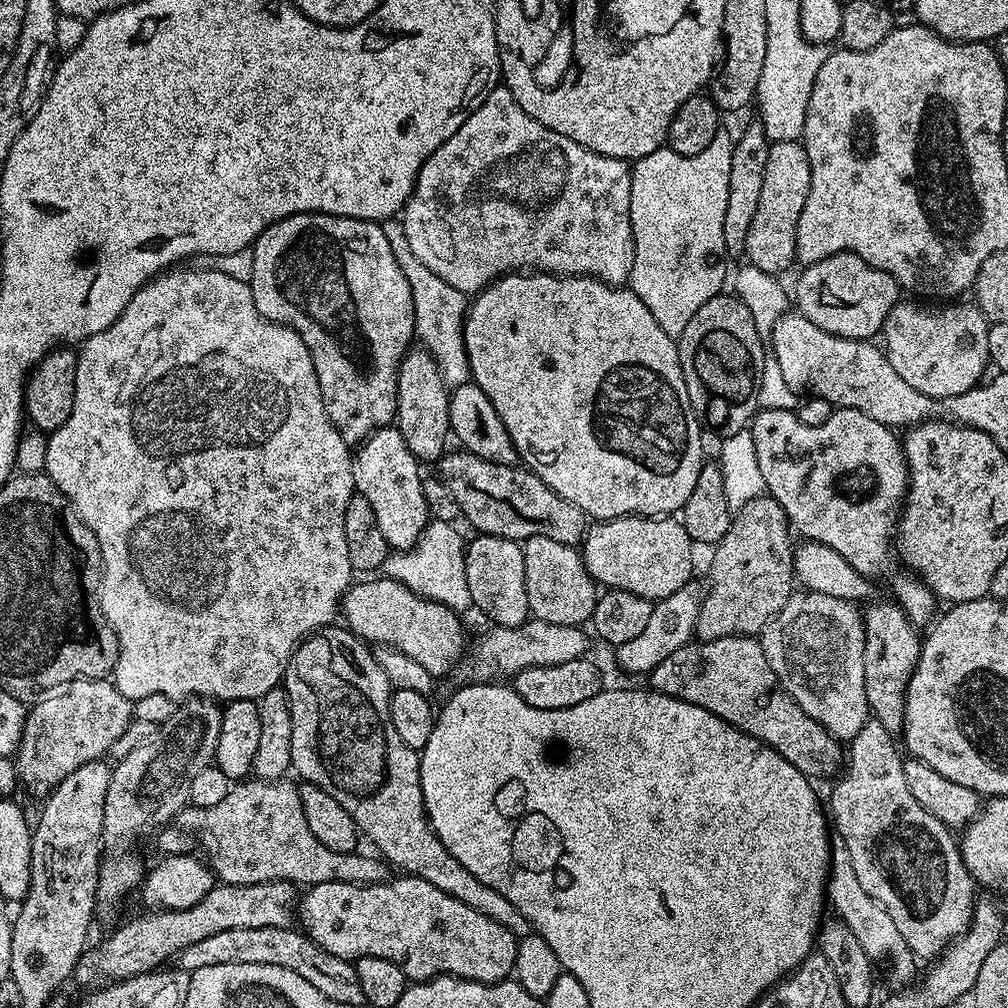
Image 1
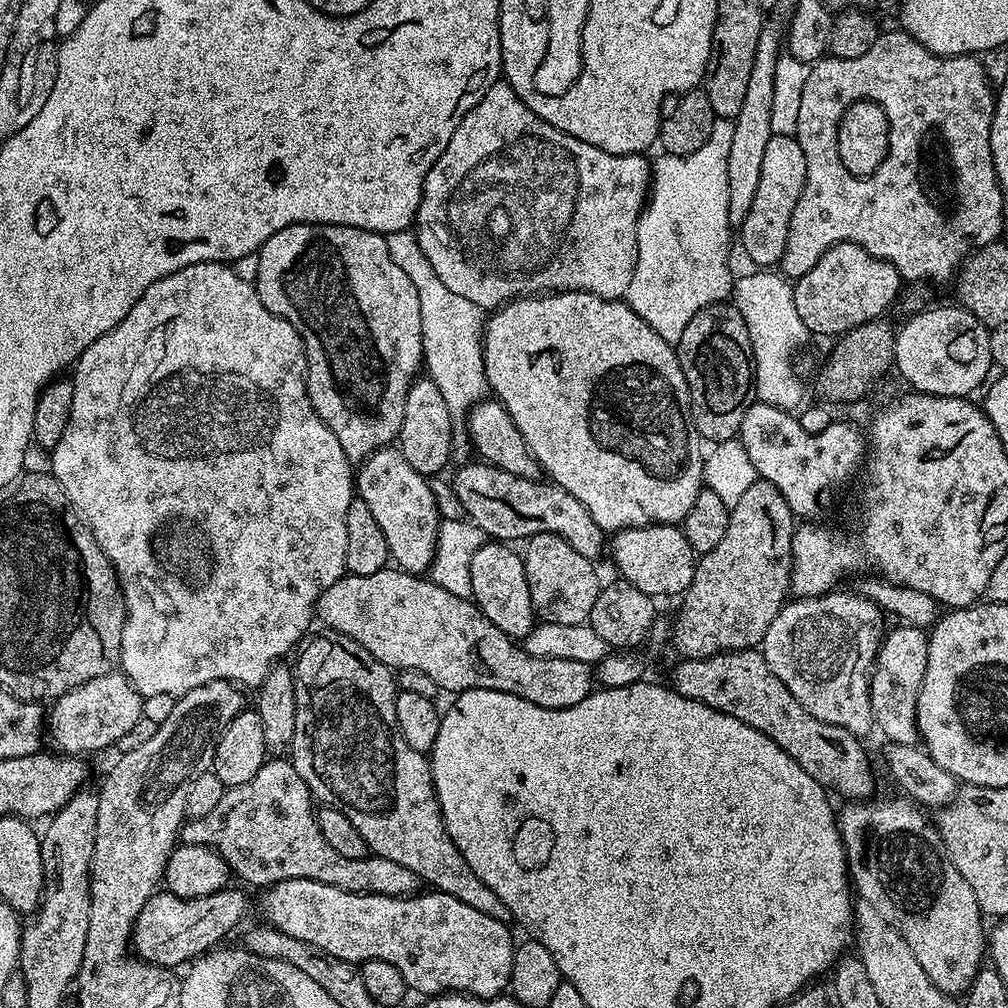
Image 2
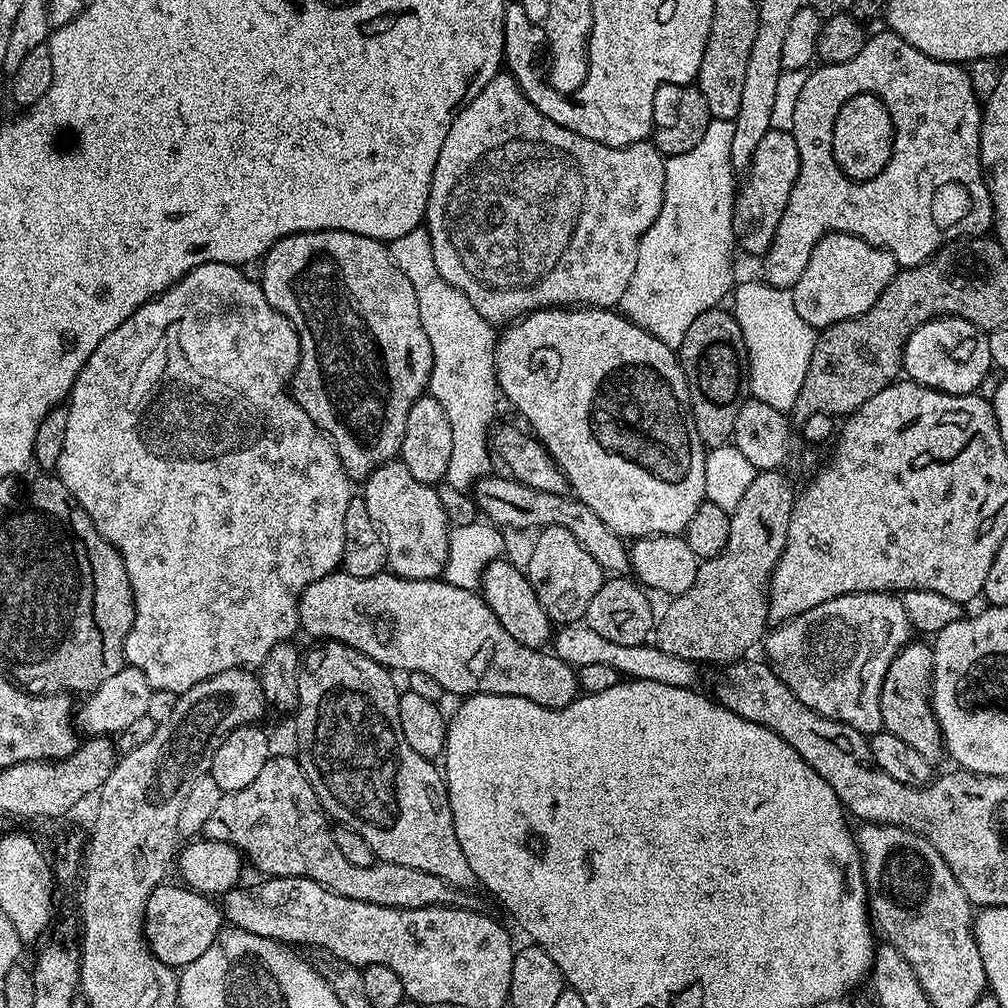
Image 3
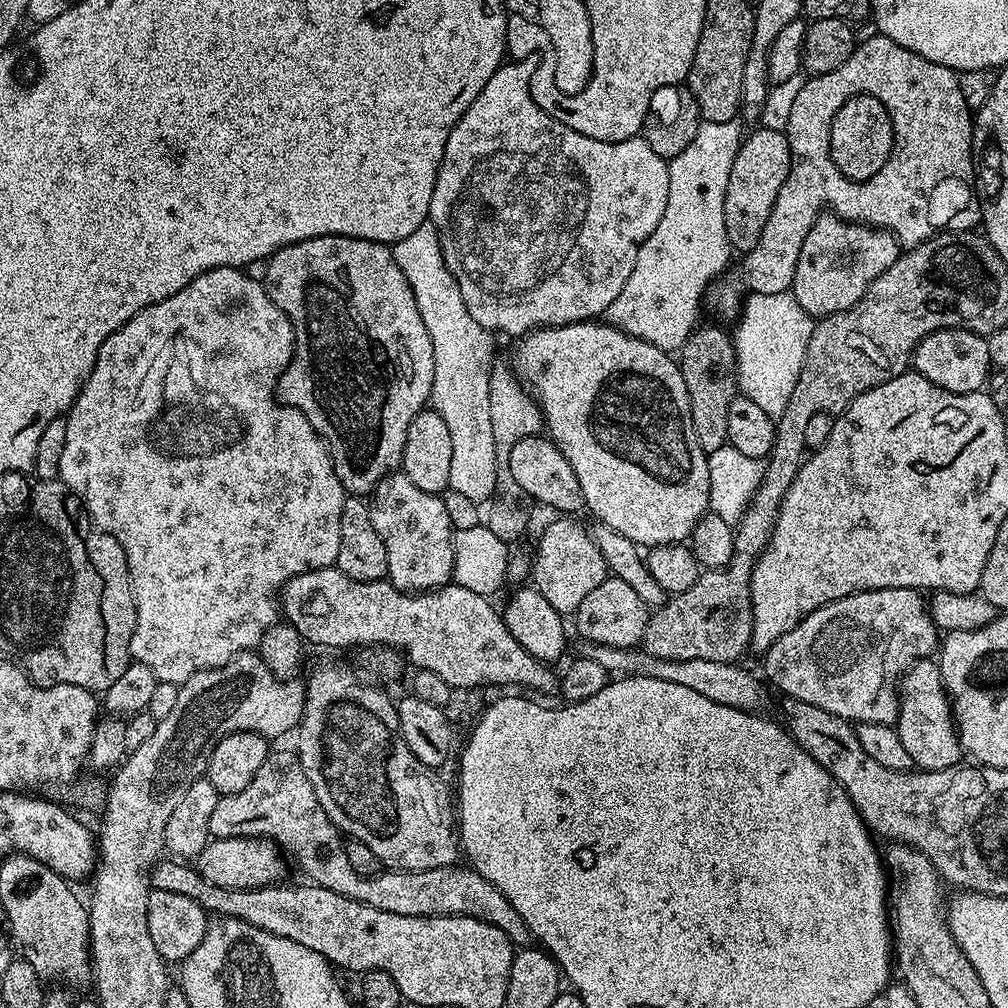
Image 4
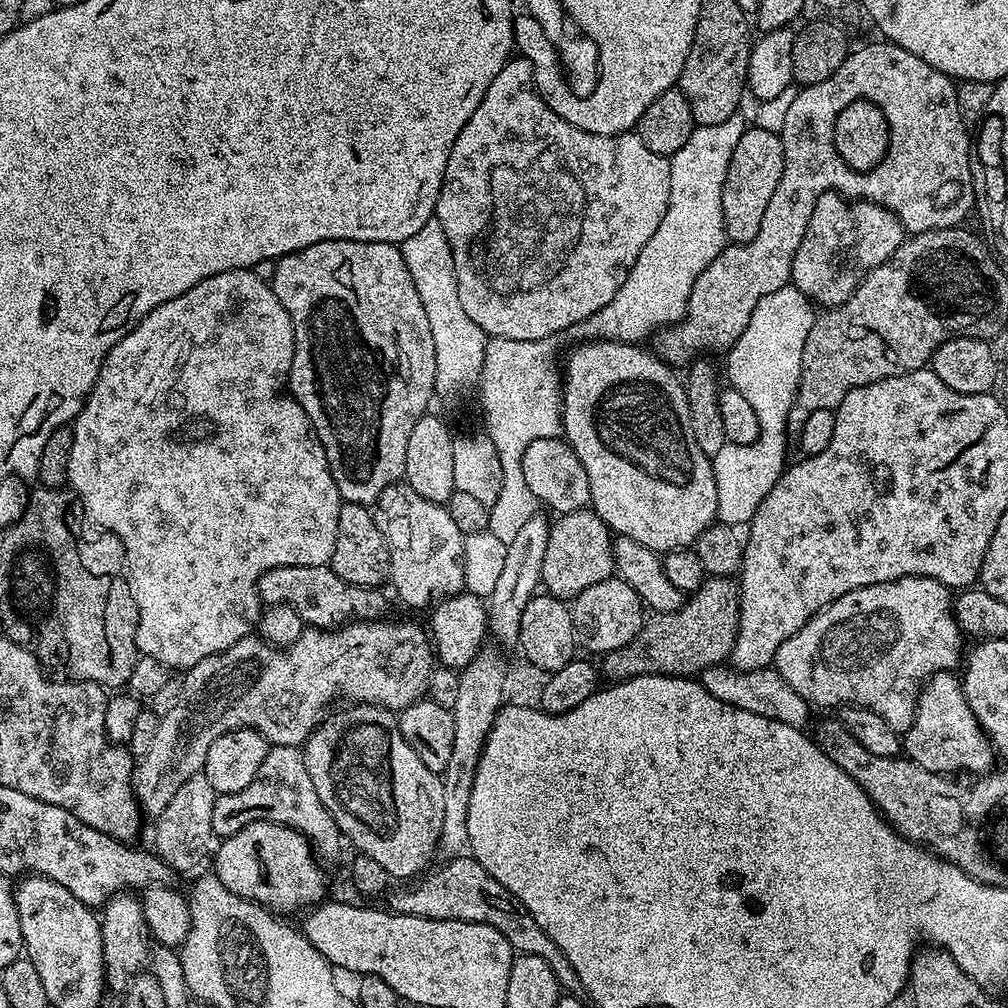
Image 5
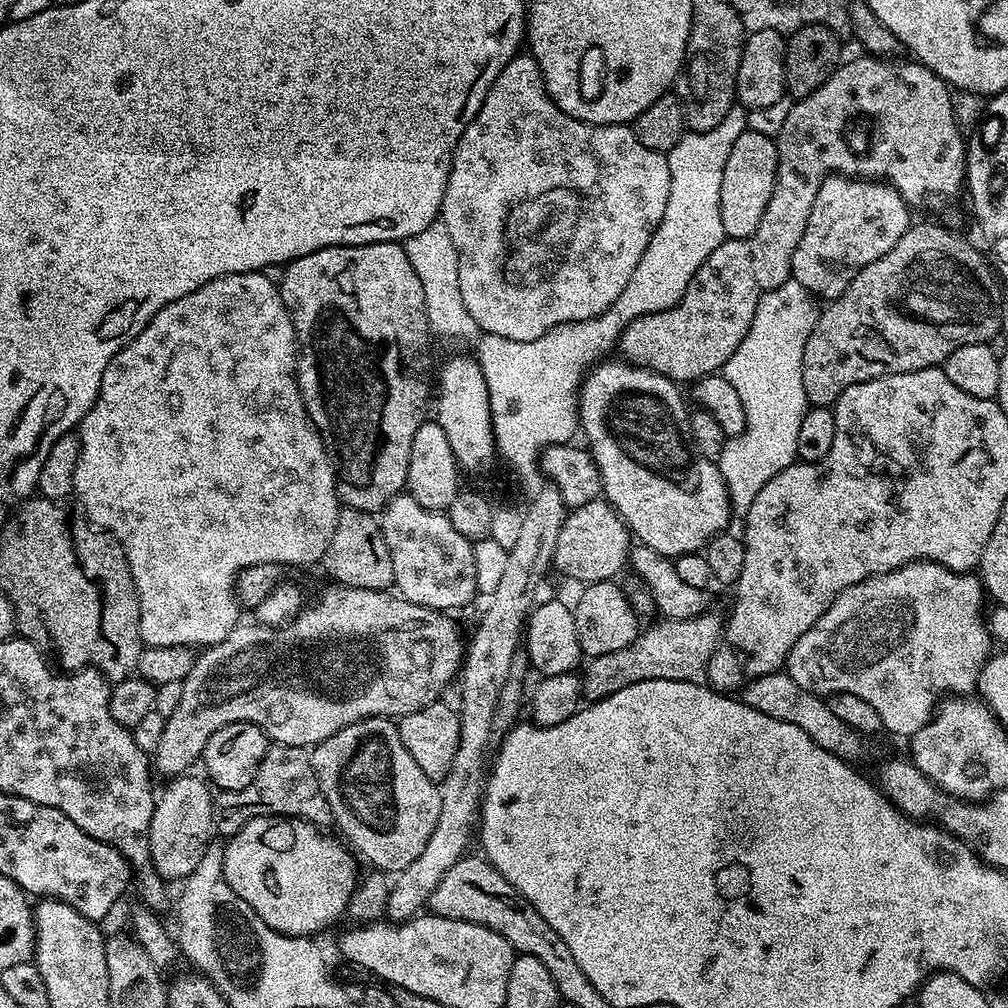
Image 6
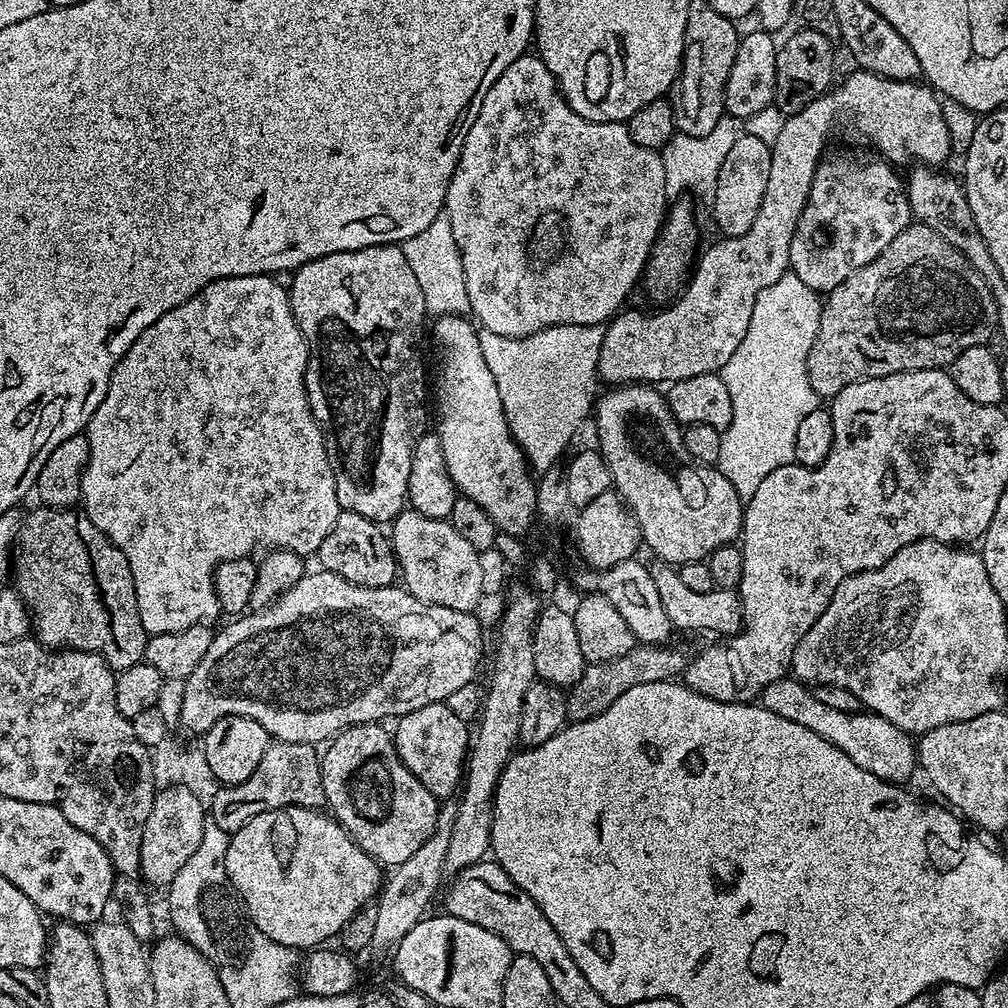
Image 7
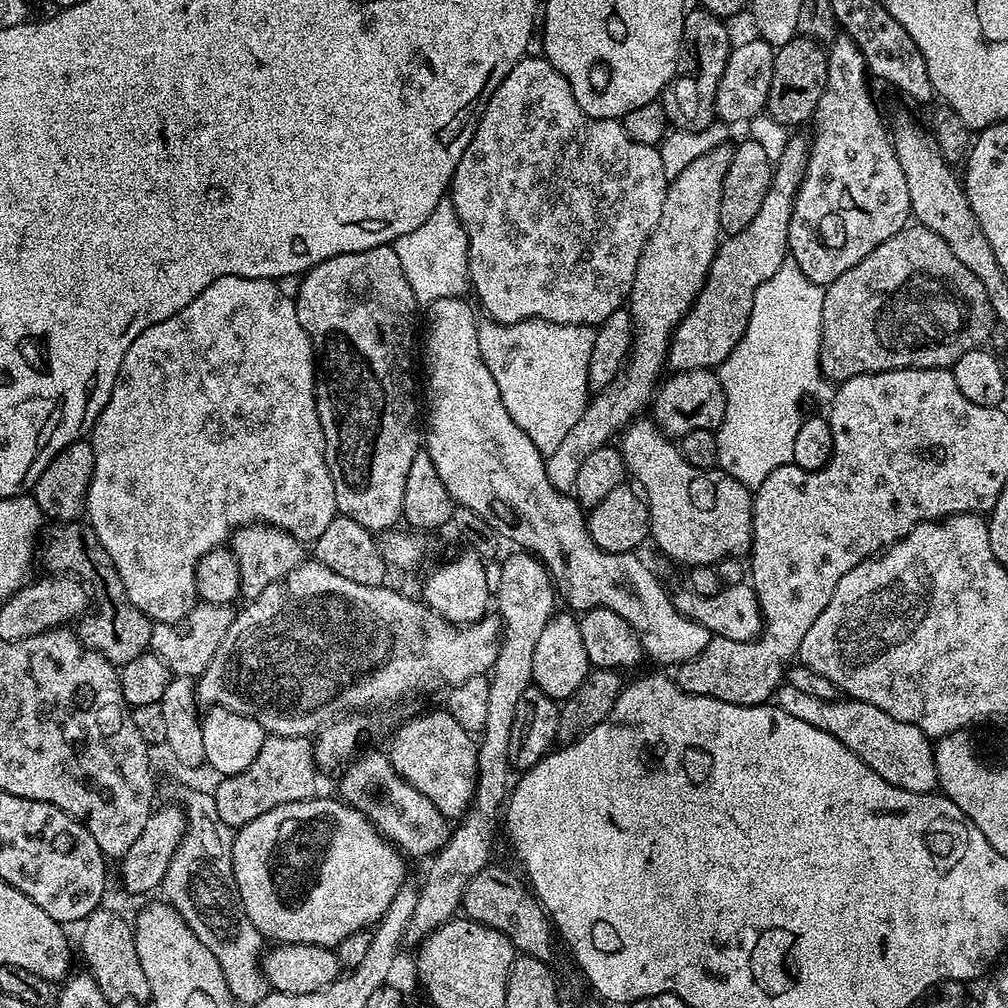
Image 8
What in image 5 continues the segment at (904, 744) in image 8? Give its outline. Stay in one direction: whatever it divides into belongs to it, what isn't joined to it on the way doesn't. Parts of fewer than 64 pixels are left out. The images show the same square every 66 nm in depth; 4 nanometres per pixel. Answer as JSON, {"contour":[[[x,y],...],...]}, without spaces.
{"contour":[[[717,666],[699,673],[698,679],[704,689],[714,694],[714,698],[718,698],[718,702],[726,702],[738,710],[750,710],[750,714],[762,714],[762,718],[770,718],[774,722],[786,722],[786,726],[798,729],[803,729],[804,723],[808,720],[810,711],[808,701],[797,694],[794,688],[776,673],[775,667],[738,672],[731,666]]]}

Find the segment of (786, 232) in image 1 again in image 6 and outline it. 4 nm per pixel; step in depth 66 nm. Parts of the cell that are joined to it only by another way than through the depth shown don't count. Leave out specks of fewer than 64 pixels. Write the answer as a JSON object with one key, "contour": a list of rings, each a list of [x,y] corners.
{"contour":[[[746,130],[738,142],[734,142],[730,158],[726,158],[726,166],[722,170],[720,191],[720,213],[725,237],[737,240],[758,230],[758,222],[762,222],[762,214],[766,214],[766,206],[772,197],[777,170],[778,150],[773,137]]]}

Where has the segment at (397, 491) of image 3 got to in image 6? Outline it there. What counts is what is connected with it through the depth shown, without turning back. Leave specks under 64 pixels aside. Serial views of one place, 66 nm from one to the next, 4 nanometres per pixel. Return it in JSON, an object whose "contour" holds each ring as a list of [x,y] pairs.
{"contour":[[[401,494],[392,499],[388,507],[383,509],[379,521],[386,538],[386,546],[390,550],[390,562],[394,562],[392,582],[395,591],[403,599],[414,602],[418,606],[437,610],[464,608],[472,599],[477,599],[473,541],[462,538],[462,534],[458,534],[458,530],[450,526],[445,513],[426,510],[426,506],[418,506],[418,502],[414,502],[412,496]]]}

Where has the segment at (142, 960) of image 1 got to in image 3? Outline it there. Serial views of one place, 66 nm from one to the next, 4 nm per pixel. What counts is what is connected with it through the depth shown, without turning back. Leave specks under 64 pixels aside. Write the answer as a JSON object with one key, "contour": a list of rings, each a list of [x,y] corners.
{"contour":[[[157,885],[146,902],[144,939],[157,960],[175,970],[183,970],[194,958],[210,950],[210,942],[222,930],[222,908],[215,899],[194,892],[187,886]]]}

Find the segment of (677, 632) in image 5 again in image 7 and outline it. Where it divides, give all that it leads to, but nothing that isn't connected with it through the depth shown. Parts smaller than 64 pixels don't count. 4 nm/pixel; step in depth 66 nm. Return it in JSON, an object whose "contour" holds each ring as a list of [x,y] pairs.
{"contour":[[[637,643],[630,654],[621,654],[618,658],[610,658],[610,662],[585,663],[582,670],[582,678],[574,682],[567,689],[568,694],[568,720],[589,720],[614,702],[626,690],[634,686],[642,686],[642,682],[662,682],[663,680],[676,680],[683,677],[684,669],[687,668],[689,657],[684,656],[680,648],[672,648],[671,643],[666,644],[642,644]]]}

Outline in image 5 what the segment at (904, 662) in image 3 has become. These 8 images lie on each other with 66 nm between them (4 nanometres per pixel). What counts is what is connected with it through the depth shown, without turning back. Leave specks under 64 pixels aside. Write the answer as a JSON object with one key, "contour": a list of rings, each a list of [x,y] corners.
{"contour":[[[955,671],[935,672],[924,681],[920,695],[916,698],[916,713],[912,724],[902,736],[902,748],[907,759],[913,760],[918,766],[945,774],[960,774],[960,771],[972,772],[968,774],[987,774],[993,771],[995,764],[992,763],[998,760],[988,736],[980,728],[980,723],[974,718],[966,702],[961,677]]]}

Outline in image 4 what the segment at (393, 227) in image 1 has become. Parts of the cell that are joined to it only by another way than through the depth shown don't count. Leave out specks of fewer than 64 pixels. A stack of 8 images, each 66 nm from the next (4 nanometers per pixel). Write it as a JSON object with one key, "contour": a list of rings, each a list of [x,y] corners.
{"contour":[[[425,222],[422,226],[418,226],[418,230],[414,230],[411,234],[406,234],[406,238],[396,241],[391,245],[392,257],[394,262],[398,262],[398,270],[402,270],[402,274],[406,274],[406,282],[410,282],[410,290],[414,290],[414,302],[418,302],[418,314],[422,314],[422,322],[426,322],[426,331],[430,334],[430,346],[434,346],[434,382],[432,383],[432,394],[430,397],[431,411],[438,413],[442,418],[442,422],[446,422],[446,426],[450,429],[450,447],[454,449],[454,454],[450,454],[450,482],[448,483],[451,491],[462,494],[465,498],[470,498],[474,503],[483,505],[484,500],[491,501],[497,495],[498,485],[498,458],[496,457],[496,443],[494,442],[494,425],[490,419],[490,378],[492,377],[492,369],[494,361],[492,355],[496,352],[496,344],[493,333],[487,328],[478,326],[478,322],[474,322],[470,310],[466,310],[466,302],[462,298],[462,290],[458,290],[458,282],[454,278],[454,274],[450,274],[450,270],[446,266],[446,258],[442,254],[442,242],[438,238],[438,230],[430,222]]]}

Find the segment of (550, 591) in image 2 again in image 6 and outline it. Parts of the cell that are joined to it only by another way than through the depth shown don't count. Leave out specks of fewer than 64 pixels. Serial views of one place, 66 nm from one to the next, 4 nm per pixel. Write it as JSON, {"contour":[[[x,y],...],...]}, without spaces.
{"contour":[[[601,498],[586,502],[586,506],[571,509],[558,530],[558,546],[554,546],[552,568],[572,580],[581,580],[581,585],[597,584],[616,578],[630,560],[634,537],[624,519]]]}

